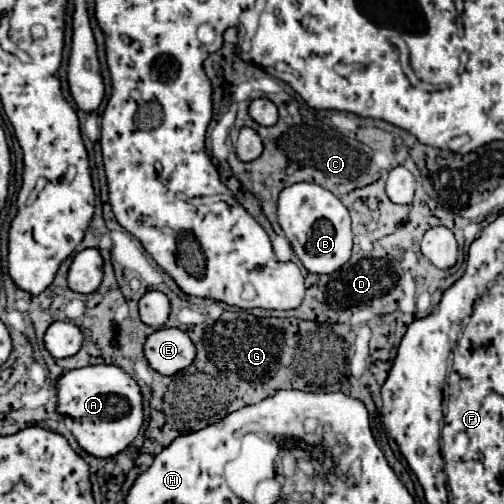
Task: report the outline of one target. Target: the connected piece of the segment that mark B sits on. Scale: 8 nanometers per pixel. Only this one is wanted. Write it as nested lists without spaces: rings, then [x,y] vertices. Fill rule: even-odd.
[[[299,182],[287,186],[279,194],[277,202],[277,220],[291,242],[297,258],[301,264],[313,274],[333,274],[341,268],[353,248],[353,234],[351,234],[351,218],[347,208],[335,198],[329,190],[313,184],[313,182]]]

